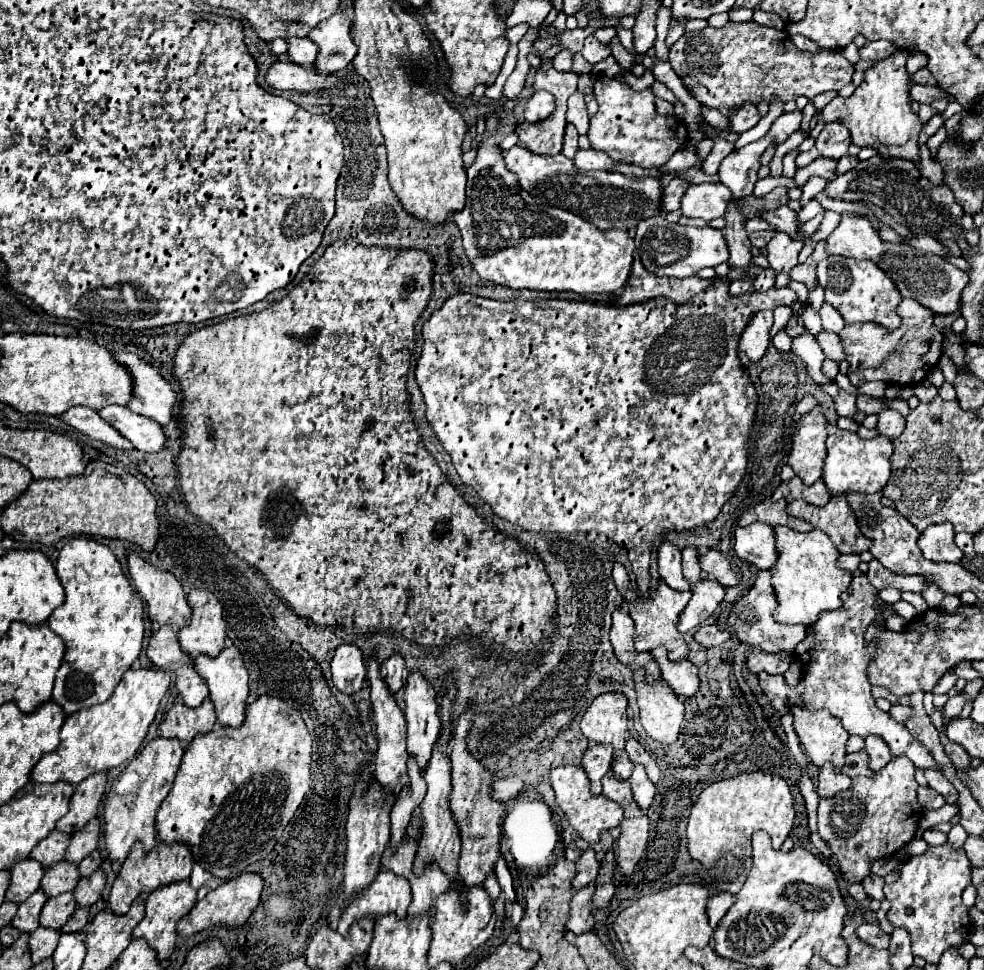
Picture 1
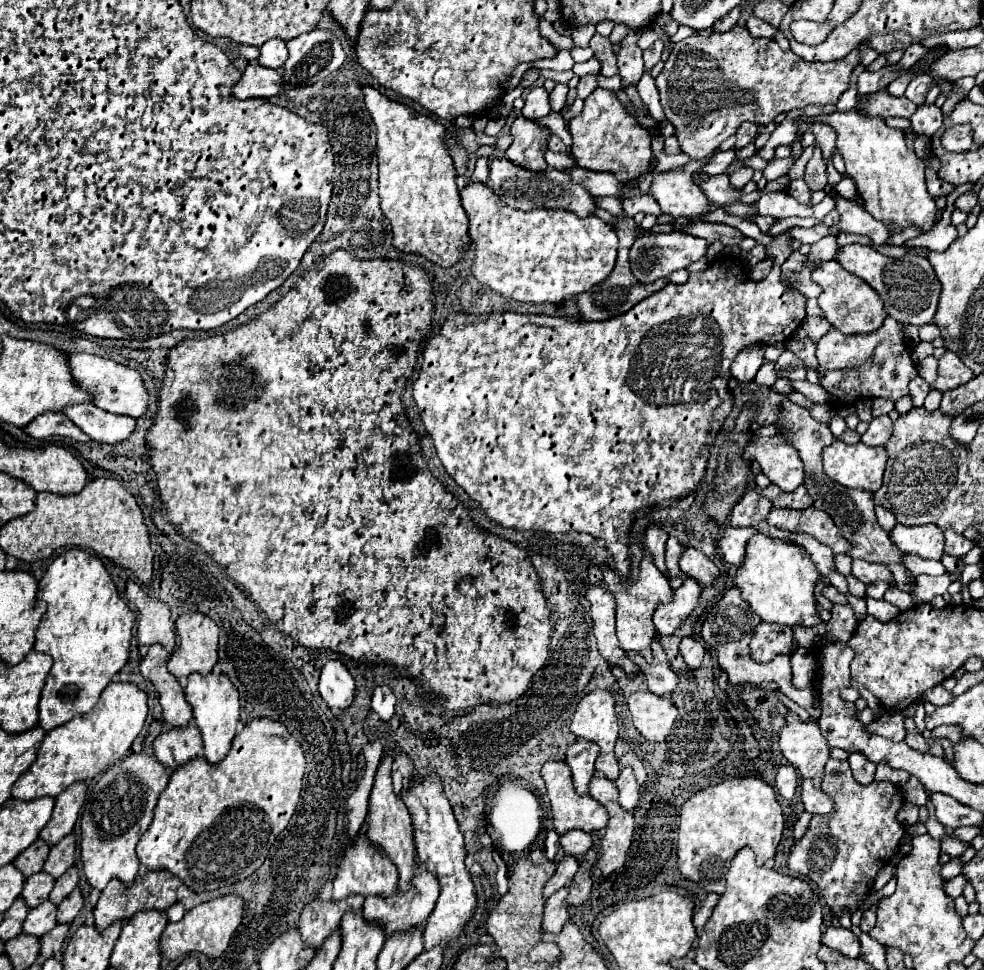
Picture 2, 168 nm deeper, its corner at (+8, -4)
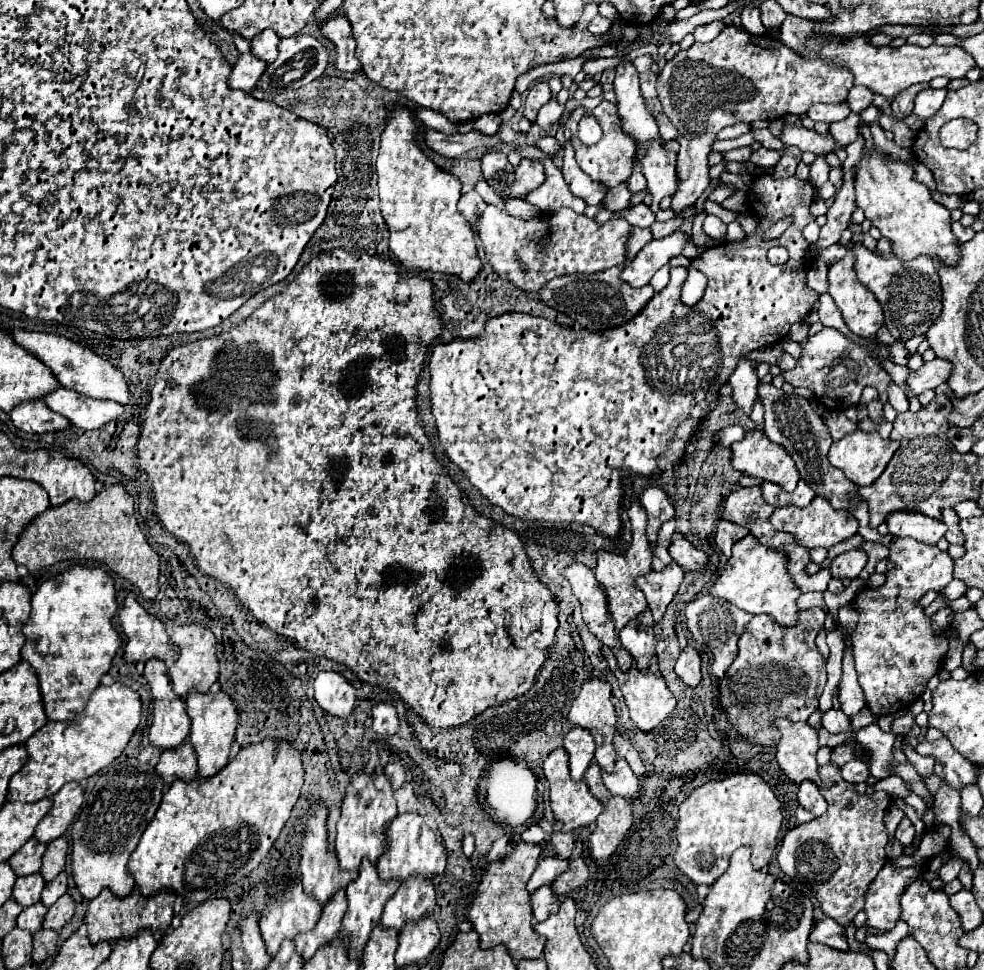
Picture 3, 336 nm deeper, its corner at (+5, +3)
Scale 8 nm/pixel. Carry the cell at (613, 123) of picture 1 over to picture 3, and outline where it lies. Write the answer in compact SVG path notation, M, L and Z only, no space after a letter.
M603 101L601 105L597 105L591 113L593 117L599 121L601 129L603 129L603 137L599 143L595 143L593 147L589 145L583 145L579 139L577 139L577 125L579 121L587 115L589 111L585 107L577 107L573 111L573 115L567 119L567 123L563 125L565 129L569 129L573 133L573 139L571 139L571 145L575 149L575 159L579 163L579 167L597 183L603 183L605 187L617 187L619 183L627 181L631 171L633 171L633 157L635 157L635 141L631 137L627 137L621 127L619 127L619 115L615 113L615 103L609 103L609 101Z

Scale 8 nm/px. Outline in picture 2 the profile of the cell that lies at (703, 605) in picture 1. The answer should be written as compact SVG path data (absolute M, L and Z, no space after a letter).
M686 578L684 584L674 590L674 602L658 606L658 610L654 612L654 626L658 634L674 634L674 630L678 630L698 606L700 592L702 586L696 584L696 580Z

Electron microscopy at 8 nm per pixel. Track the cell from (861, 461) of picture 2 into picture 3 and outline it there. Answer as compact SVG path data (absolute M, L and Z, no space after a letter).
M861 429L835 441L829 449L829 463L845 473L855 485L871 485L887 467L899 441L883 439L879 433L865 433Z

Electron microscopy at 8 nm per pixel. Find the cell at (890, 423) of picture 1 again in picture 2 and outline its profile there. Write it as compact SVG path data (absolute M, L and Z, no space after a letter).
M888 416L874 418L870 422L870 428L866 430L866 434L862 436L862 442L866 446L884 446L892 434L892 428L894 428L894 422Z

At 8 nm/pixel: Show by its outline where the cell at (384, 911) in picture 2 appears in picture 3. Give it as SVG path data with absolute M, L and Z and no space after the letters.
M399 813L395 821L391 821L391 829L387 829L387 841L391 841L391 845L387 845L387 853L383 853L383 857L377 861L377 871L383 879L399 877L405 881L409 875L433 879L437 873L445 871L447 849L437 839L437 833L429 825L421 823L419 813Z

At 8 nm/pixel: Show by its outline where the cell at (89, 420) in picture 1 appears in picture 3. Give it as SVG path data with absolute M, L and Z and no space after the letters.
M41 399L23 401L9 413L13 425L25 433L49 433L69 427L69 421L51 409Z

